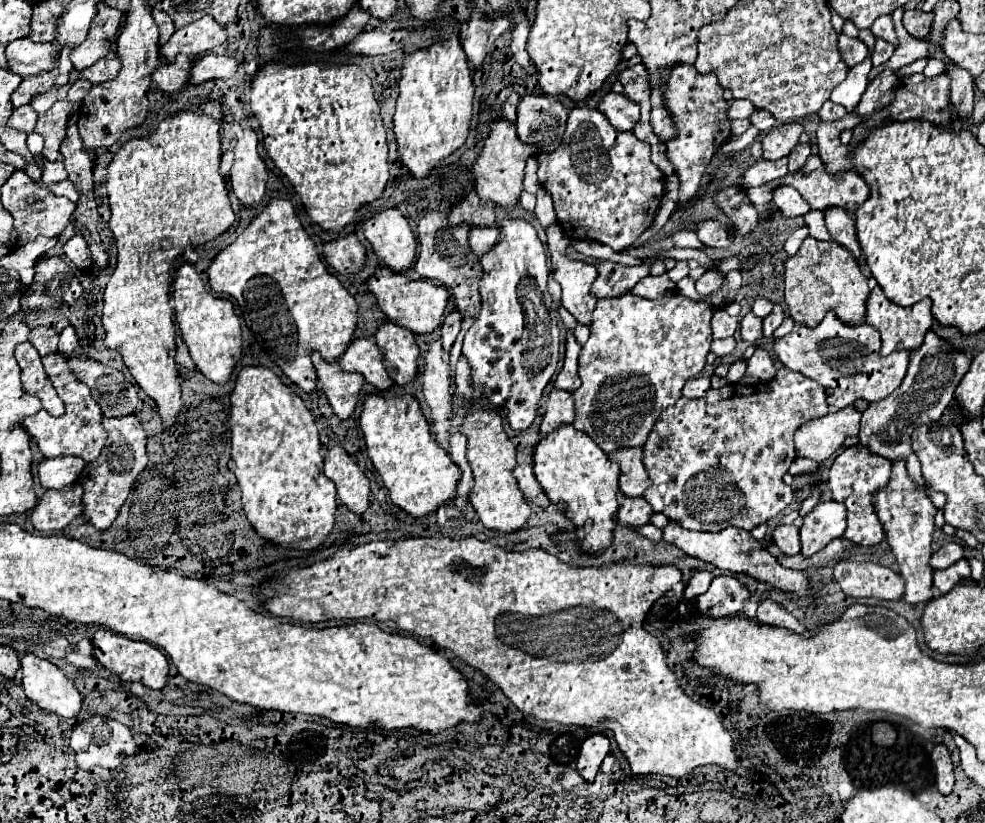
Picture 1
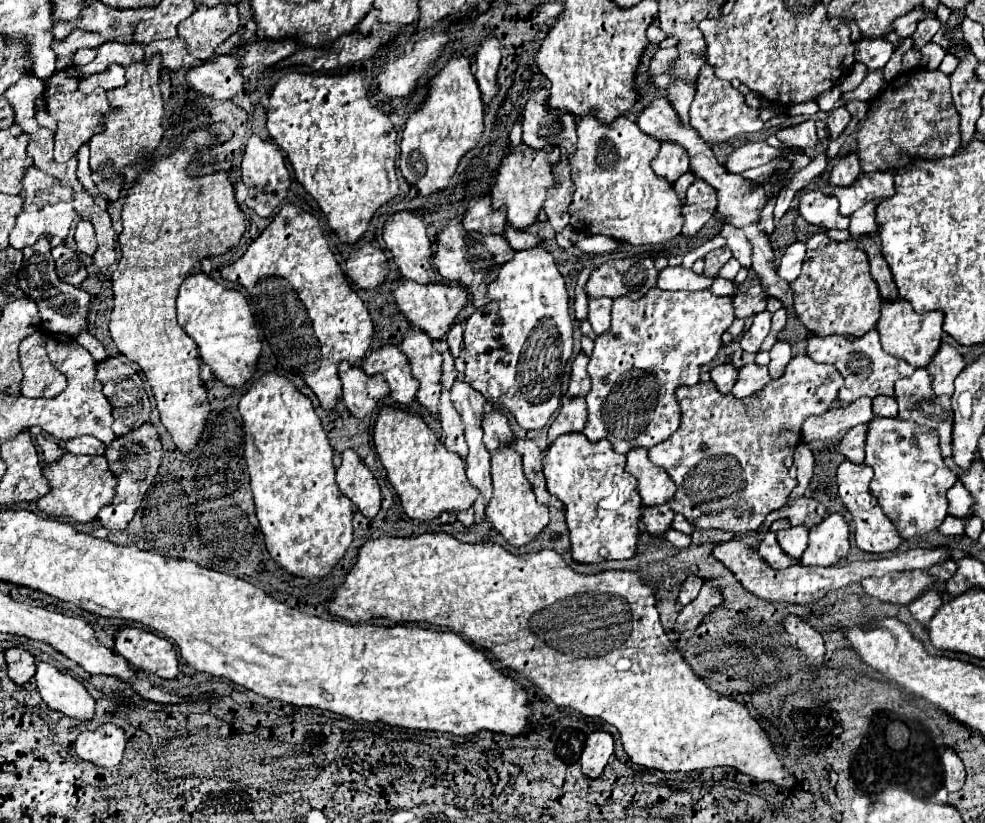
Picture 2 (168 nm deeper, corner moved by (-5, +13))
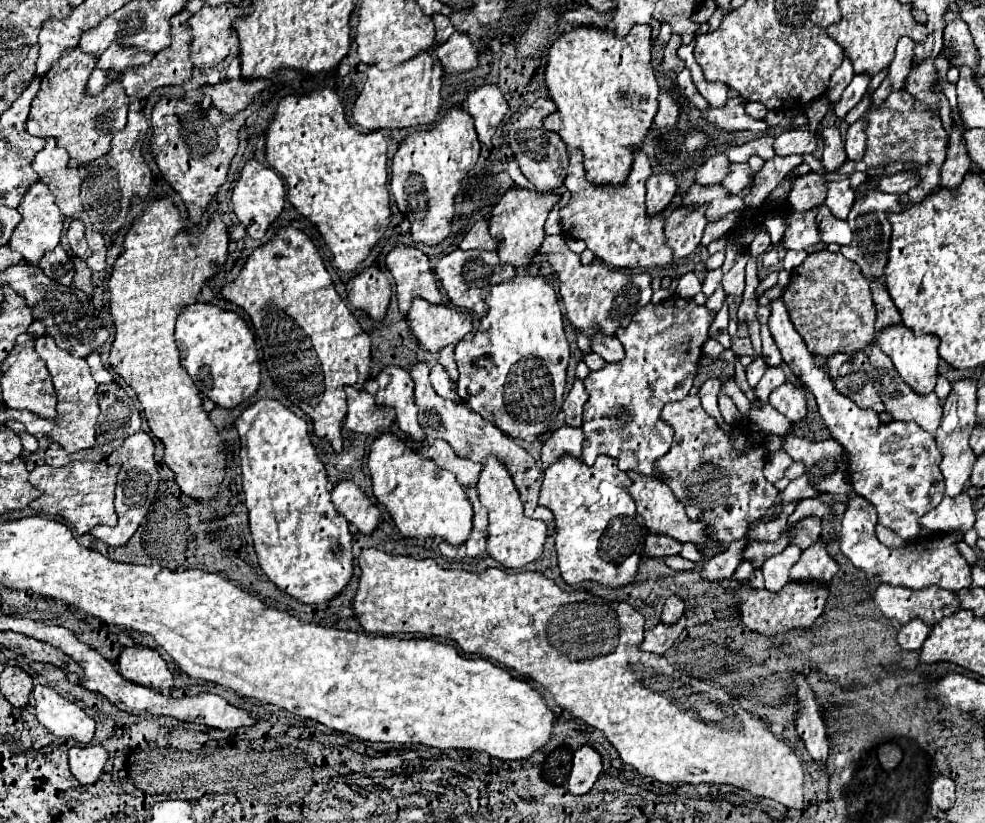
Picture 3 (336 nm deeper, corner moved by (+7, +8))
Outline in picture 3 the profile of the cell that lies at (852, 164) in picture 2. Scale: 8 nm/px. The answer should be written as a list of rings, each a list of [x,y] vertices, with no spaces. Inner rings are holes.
[[[849,179],[831,181],[827,183],[827,197],[825,205],[831,209],[831,213],[839,219],[845,219],[849,215],[849,209],[855,201],[855,193],[849,187]]]

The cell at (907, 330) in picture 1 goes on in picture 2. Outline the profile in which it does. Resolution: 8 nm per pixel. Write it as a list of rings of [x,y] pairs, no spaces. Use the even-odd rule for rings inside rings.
[[[899,298],[893,302],[883,302],[877,332],[881,336],[881,344],[885,352],[899,356],[901,360],[905,360],[915,368],[927,368],[927,364],[931,364],[931,356],[935,356],[935,352],[939,350],[941,332],[943,332],[941,326],[943,326],[943,312],[935,310],[927,314],[917,314],[913,312],[911,304],[907,304],[907,300]]]

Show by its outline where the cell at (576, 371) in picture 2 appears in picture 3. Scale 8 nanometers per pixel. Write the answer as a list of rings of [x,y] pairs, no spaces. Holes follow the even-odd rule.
[[[575,379],[571,391],[567,393],[567,397],[565,397],[565,401],[563,401],[563,411],[565,411],[565,415],[567,415],[567,419],[565,419],[567,425],[581,427],[581,423],[583,423],[581,413],[583,413],[585,401],[587,401],[587,391],[585,391],[585,387],[583,387],[583,381],[581,381],[581,379]]]

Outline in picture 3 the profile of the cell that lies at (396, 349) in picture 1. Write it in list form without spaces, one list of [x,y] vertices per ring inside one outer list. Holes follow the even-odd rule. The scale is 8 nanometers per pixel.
[[[417,361],[409,369],[409,375],[413,377],[413,383],[415,383],[415,405],[419,409],[419,423],[427,435],[427,441],[431,443],[435,439],[445,439],[455,451],[459,451],[461,457],[469,457],[475,463],[483,463],[491,453],[497,455],[499,461],[505,463],[505,467],[509,469],[509,473],[515,481],[515,487],[521,493],[521,499],[525,505],[525,515],[541,519],[545,523],[553,521],[553,513],[549,509],[537,505],[539,489],[541,489],[541,481],[543,481],[541,463],[537,463],[521,445],[517,445],[511,437],[507,437],[491,421],[481,419],[477,413],[473,413],[467,405],[455,403],[451,399],[441,399],[429,383],[429,371],[431,371],[431,365],[425,361]]]

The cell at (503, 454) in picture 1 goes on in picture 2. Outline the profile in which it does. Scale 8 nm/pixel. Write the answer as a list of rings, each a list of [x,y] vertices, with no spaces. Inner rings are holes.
[[[489,412],[489,414],[485,414],[485,418],[483,418],[483,430],[485,430],[483,444],[485,444],[485,448],[487,448],[489,454],[491,454],[491,478],[493,478],[493,500],[491,500],[489,506],[487,506],[487,518],[491,520],[493,528],[495,528],[511,546],[517,546],[517,548],[519,548],[519,546],[525,546],[525,544],[533,542],[533,540],[545,530],[545,526],[549,524],[549,508],[543,506],[543,504],[539,504],[539,502],[535,500],[533,488],[531,488],[531,484],[525,480],[519,452],[515,452],[513,448],[509,448],[509,442],[511,442],[511,438],[515,438],[515,436],[513,436],[513,432],[511,432],[511,428],[509,428],[507,418],[505,418],[501,412]]]

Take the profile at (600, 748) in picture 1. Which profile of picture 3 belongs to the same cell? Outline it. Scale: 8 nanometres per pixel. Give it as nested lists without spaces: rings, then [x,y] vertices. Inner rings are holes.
[[[583,745],[581,749],[577,749],[572,758],[569,781],[567,781],[569,793],[585,795],[593,787],[601,771],[603,771],[601,755],[593,747]]]

